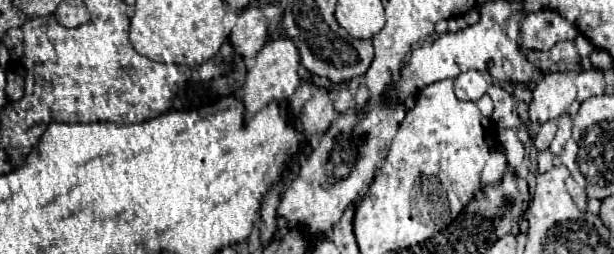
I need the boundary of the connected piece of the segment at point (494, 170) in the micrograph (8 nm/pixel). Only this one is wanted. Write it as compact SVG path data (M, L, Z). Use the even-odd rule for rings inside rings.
M493 151L487 165L481 171L481 183L497 183L501 181L501 177L505 175L505 167L507 167L507 157L503 151Z

